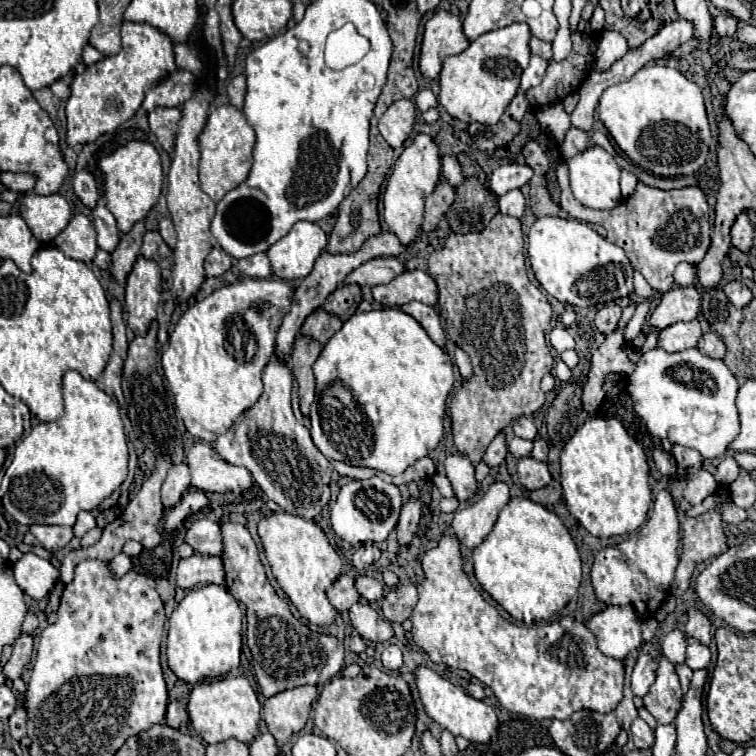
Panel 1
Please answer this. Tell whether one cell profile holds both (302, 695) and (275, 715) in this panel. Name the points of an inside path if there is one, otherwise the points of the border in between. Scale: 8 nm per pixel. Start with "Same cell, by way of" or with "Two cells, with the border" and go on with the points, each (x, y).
Same cell, by way of (289, 709)

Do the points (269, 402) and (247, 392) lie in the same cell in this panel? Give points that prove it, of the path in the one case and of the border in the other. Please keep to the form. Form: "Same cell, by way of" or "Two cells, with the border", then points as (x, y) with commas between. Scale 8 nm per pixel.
Two cells, with the border (231, 428), (235, 420), (243, 412), (251, 408), (252, 405), (255, 405), (256, 401), (263, 395), (263, 370), (272, 360)

